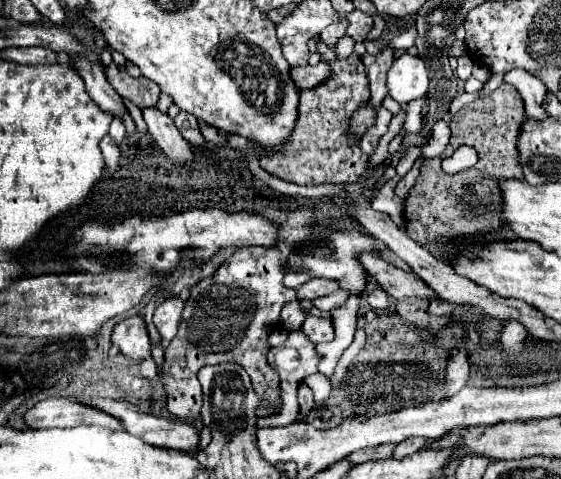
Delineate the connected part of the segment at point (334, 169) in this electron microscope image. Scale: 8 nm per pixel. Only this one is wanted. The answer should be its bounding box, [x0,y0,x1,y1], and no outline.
[261,41,367,185]

